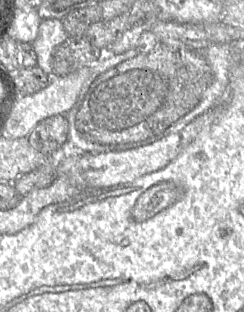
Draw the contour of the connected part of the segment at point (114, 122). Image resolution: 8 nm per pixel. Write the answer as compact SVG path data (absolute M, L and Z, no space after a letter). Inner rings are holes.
M159 43L153 51L137 54L94 80L76 116L76 128L83 138L98 144L126 144L147 139L161 134L197 107L212 82L212 69L200 52L186 46Z

